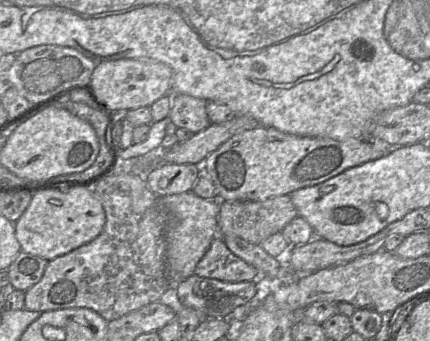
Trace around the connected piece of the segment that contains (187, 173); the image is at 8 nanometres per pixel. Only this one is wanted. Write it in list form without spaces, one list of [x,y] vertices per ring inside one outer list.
[[[161,164],[144,174],[149,189],[158,197],[192,190],[201,175],[201,165]]]

